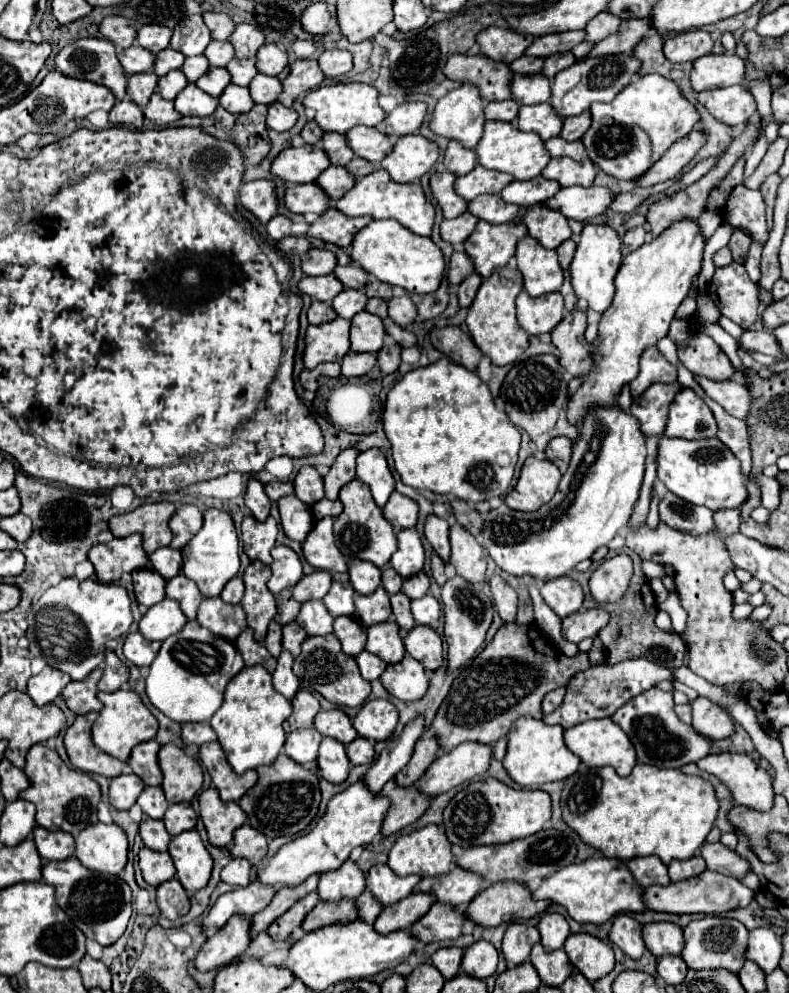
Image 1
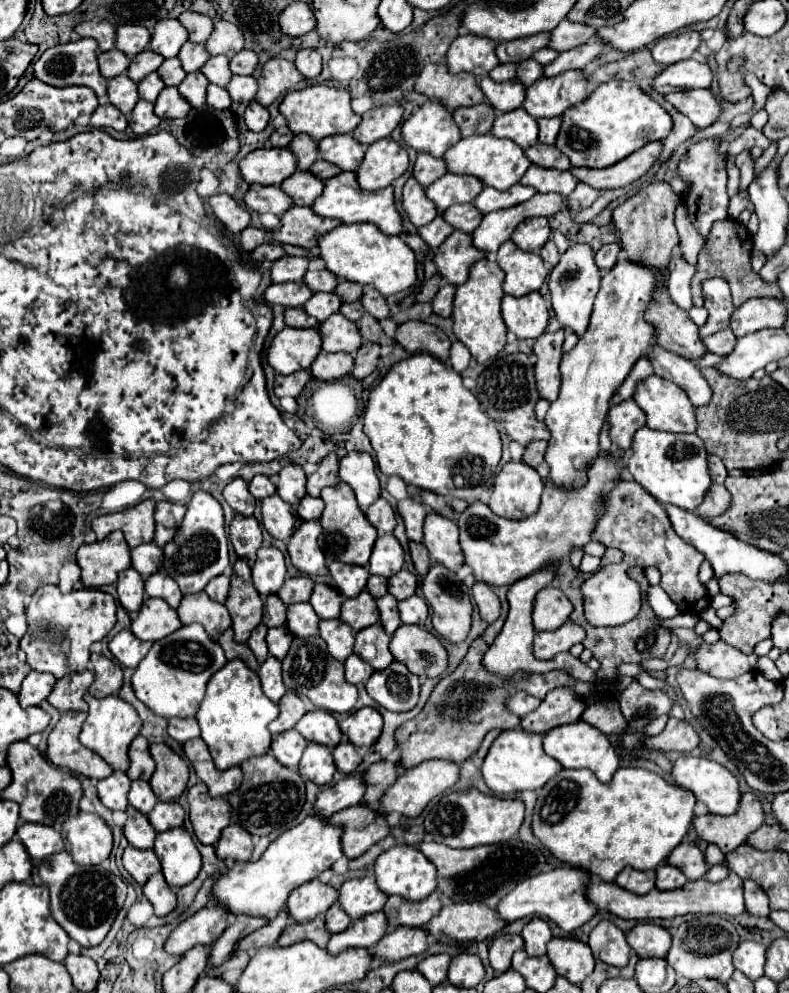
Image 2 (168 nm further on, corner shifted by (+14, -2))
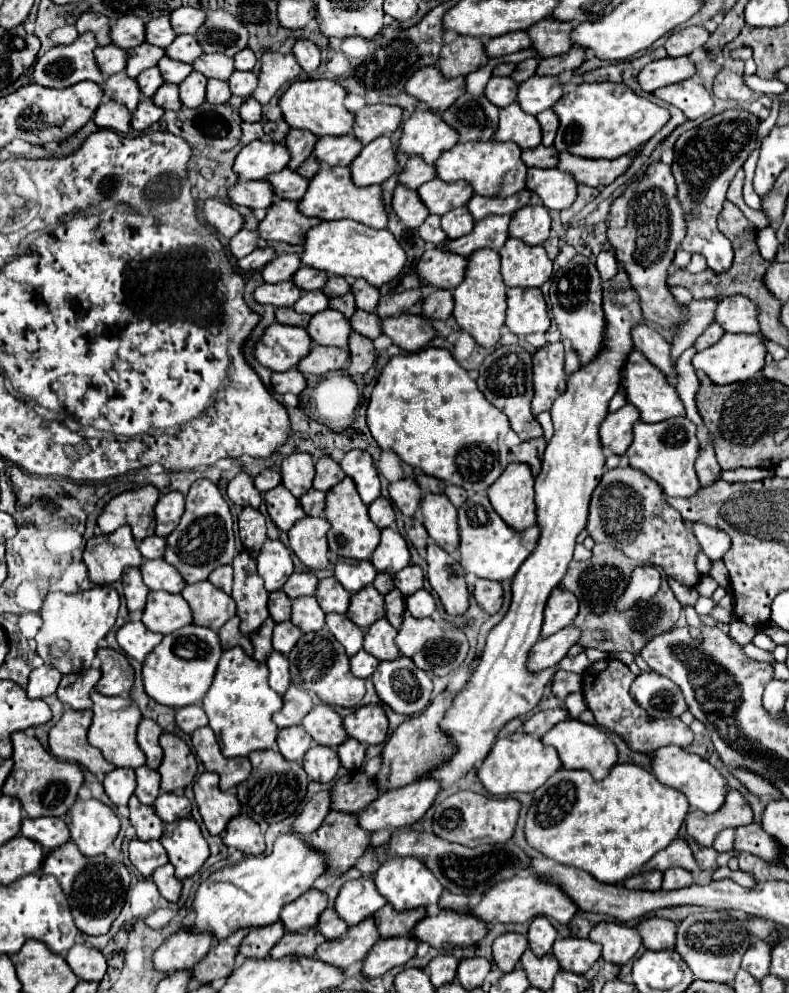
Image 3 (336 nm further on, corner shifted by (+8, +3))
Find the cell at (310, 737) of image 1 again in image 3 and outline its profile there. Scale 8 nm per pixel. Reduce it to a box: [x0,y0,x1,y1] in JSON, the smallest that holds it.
[276,726,314,762]

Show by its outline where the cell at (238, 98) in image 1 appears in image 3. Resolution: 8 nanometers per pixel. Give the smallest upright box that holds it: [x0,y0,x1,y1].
[206,80,232,104]

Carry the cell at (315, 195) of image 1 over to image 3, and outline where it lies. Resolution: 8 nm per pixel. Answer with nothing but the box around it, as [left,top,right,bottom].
[228,180,274,208]

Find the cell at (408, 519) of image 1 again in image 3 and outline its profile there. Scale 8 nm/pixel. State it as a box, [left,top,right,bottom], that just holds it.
[370,498,396,528]

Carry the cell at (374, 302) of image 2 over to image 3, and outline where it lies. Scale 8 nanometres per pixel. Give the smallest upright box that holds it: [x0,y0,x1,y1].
[350,280,380,312]

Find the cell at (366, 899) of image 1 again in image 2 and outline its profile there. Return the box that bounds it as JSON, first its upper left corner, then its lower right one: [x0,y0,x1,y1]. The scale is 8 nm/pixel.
[326,903,352,933]

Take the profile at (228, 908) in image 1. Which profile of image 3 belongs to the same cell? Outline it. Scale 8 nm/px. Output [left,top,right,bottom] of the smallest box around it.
[152,928,210,974]

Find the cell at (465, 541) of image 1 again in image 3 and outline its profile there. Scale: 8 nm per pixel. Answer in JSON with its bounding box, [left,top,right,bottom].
[420,494,458,554]

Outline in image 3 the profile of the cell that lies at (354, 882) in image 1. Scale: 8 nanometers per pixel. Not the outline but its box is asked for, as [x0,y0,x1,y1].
[282,888,328,932]

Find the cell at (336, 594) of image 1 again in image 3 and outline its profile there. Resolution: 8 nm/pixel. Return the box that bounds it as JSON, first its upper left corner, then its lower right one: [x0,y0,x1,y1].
[316,578,350,614]

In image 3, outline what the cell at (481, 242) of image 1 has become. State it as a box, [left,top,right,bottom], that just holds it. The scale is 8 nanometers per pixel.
[416,246,466,290]

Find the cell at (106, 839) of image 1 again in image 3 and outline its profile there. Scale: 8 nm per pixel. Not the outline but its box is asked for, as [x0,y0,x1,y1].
[66,798,120,856]

